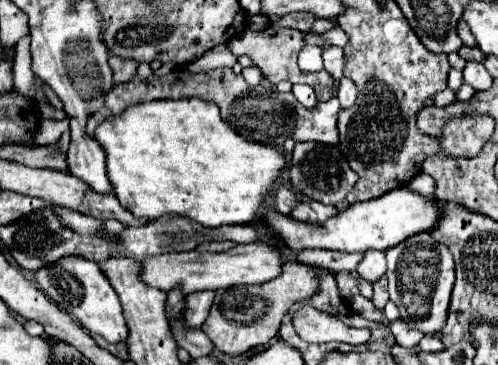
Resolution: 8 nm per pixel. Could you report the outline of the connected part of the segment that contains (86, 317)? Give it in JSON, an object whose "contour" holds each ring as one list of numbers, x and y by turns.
{"contour":[[66,257,66,259,58,259,58,263,50,263,50,267,38,269,34,277,38,287,60,309,68,311,80,325,84,325,84,329,88,329,90,333,102,335,110,343,126,341,128,327,122,315,118,295,96,263,90,263,88,259,82,259,82,257]]}

